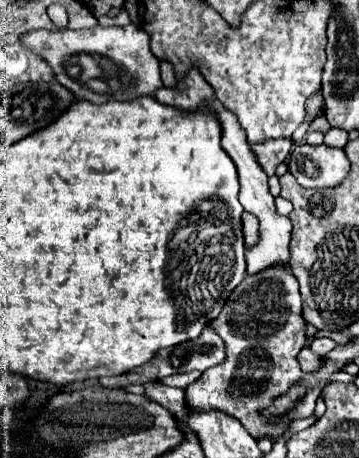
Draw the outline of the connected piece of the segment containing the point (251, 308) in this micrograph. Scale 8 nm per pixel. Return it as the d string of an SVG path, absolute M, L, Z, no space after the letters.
M274 266L254 276L246 276L226 300L220 316L212 322L218 336L226 342L226 362L208 368L194 384L186 388L186 400L194 408L218 408L234 416L254 440L268 438L278 442L288 428L288 412L262 420L258 412L270 408L272 400L282 396L298 376L304 376L298 364L298 352L306 344L306 324L302 324L302 302L298 282L286 266Z

